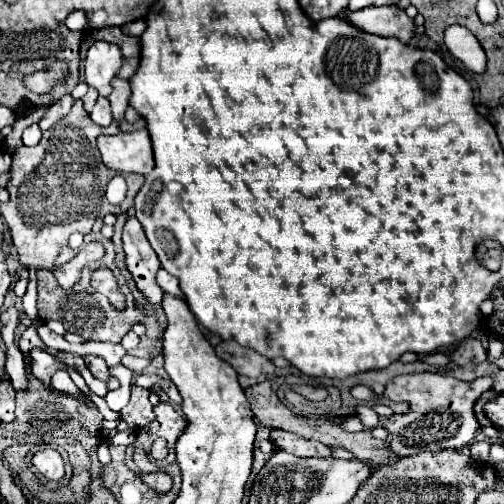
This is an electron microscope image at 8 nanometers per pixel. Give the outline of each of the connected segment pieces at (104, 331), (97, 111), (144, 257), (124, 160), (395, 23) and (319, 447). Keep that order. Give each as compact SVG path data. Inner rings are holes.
M39 270L37 272L37 316L39 320L47 322L47 320L59 320L63 326L69 326L71 332L79 332L81 336L95 340L95 342L121 342L121 338L131 330L133 324L145 322L147 320L147 310L137 308L137 304L133 302L133 298L127 302L127 310L117 312L111 302L107 300L107 296L99 294L97 290L91 288L89 282L89 274L81 274L81 280L71 288L71 290L63 290L59 286L59 282L55 280L53 272L49 270Z
M97 98L95 106L93 106L93 112L91 112L91 120L97 124L97 126L109 126L111 124L111 106L109 106L109 100L107 98Z
M131 216L123 228L123 248L127 268L133 274L137 288L147 296L151 304L159 304L163 298L163 290L155 282L155 274L161 264L151 244L145 240L145 232L135 216Z
M145 128L117 136L99 136L97 148L103 164L117 172L147 176L155 168L151 140Z
M381 6L381 8L363 8L357 12L351 12L347 20L371 34L379 36L393 36L401 42L409 42L415 36L415 22L401 10L399 6Z
M273 428L271 430L271 440L277 444L279 450L285 450L285 452L291 452L295 456L329 456L331 450L321 444L321 442L315 442L315 440L305 440L297 434L291 434L291 432L285 432L285 430L279 430L279 428Z

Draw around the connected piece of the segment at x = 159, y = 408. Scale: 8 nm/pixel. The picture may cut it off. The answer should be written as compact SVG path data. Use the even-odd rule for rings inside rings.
M159 402L157 406L153 406L153 412L155 412L155 420L148 424L146 427L139 429L136 432L136 440L133 444L129 445L126 449L127 466L134 468L132 463L132 457L135 448L142 448L146 452L150 451L150 444L157 438L163 438L167 440L167 448L169 448L169 456L167 456L167 462L175 462L173 454L175 454L175 442L177 438L181 436L181 430L187 426L185 418L175 412L175 408L167 402ZM132 453L132 454L131 454Z

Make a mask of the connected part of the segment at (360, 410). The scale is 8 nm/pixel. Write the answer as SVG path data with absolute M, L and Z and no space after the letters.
M365 404L357 406L357 414L359 414L359 418L361 418L361 422L363 422L363 426L365 426L367 430L371 430L373 426L379 424L379 416L377 416L369 406L365 406Z

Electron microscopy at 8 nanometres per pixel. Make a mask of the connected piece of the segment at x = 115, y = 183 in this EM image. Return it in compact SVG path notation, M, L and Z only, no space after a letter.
M118 175L111 179L109 184L107 185L105 196L111 204L118 205L125 199L126 192L126 181L122 176Z

